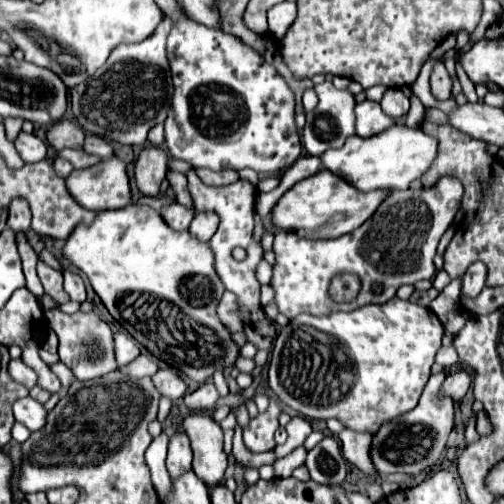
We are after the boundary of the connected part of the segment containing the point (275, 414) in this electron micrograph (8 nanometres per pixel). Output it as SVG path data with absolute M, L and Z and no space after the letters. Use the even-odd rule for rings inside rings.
M269 399L269 409L265 413L257 413L257 417L253 417L249 425L243 429L243 441L247 449L251 449L253 453L261 453L261 451L271 451L275 447L273 435L279 427L281 413L283 409L279 407L279 401Z

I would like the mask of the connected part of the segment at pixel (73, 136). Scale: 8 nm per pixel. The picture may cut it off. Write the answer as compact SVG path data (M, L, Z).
M63 119L61 123L51 125L51 129L47 131L47 139L49 139L49 143L55 149L65 149L65 147L81 149L83 147L83 141L85 141L85 133L73 121Z

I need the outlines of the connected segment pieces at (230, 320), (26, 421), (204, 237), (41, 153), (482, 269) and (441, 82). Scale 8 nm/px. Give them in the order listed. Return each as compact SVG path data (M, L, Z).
M225 291L223 299L217 305L217 315L221 319L221 323L225 323L225 327L229 327L229 333L241 331L241 321L237 317L237 297L229 291Z
M29 395L23 399L17 399L13 403L13 415L19 423L23 423L29 431L37 431L45 425L47 419L47 411L43 409L41 403L37 403L35 399L31 399Z
M197 213L195 219L191 221L191 227L189 227L189 233L195 237L195 239L201 239L201 241L209 241L215 233L219 225L219 219L215 213Z
M19 133L15 147L17 147L17 151L25 163L37 163L37 161L45 159L45 155L47 155L47 145L35 135Z
M479 261L473 263L467 273L463 275L463 289L461 295L463 297L477 297L481 293L481 289L485 287L485 277L487 277L487 267Z
M437 61L433 65L430 88L437 99L449 99L451 97L451 79L449 79L449 73L447 73L447 69L445 69L445 65L441 61Z

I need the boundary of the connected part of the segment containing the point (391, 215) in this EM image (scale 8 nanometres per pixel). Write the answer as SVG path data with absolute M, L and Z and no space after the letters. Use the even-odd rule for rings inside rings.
M453 177L441 179L431 189L391 191L371 219L367 219L353 233L335 239L305 239L293 231L275 229L275 265L271 287L275 291L273 301L277 303L279 313L293 319L303 311L311 315L327 315L339 309L351 311L369 303L389 301L405 283L413 285L421 279L431 279L437 271L433 265L437 243L455 219L461 195L463 187ZM343 273L357 275L361 279L361 291L349 303L335 303L329 295L329 285L335 275ZM377 281L385 285L379 297L371 293L371 285Z

